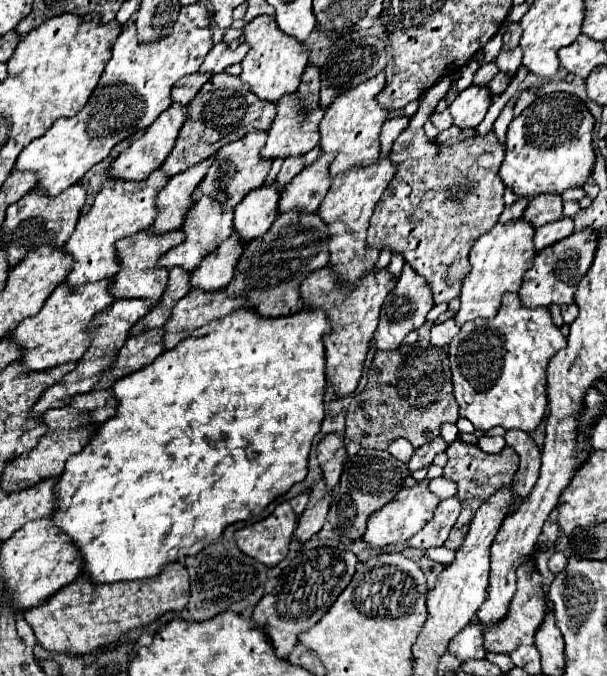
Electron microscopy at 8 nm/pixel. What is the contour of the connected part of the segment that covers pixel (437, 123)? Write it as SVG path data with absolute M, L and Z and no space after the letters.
M444 111L444 113L432 113L432 117L430 117L430 121L434 123L434 127L438 129L438 131L444 131L444 129L448 129L448 127L452 127L452 115L448 113L448 111Z

